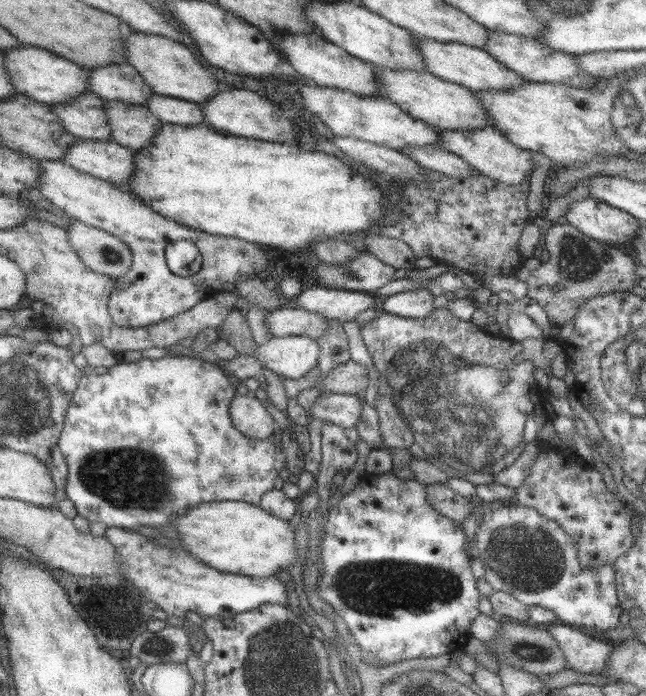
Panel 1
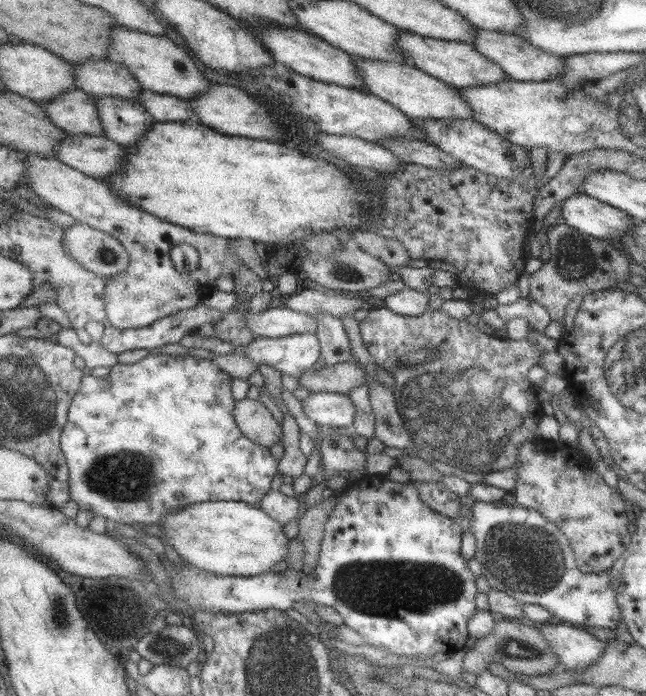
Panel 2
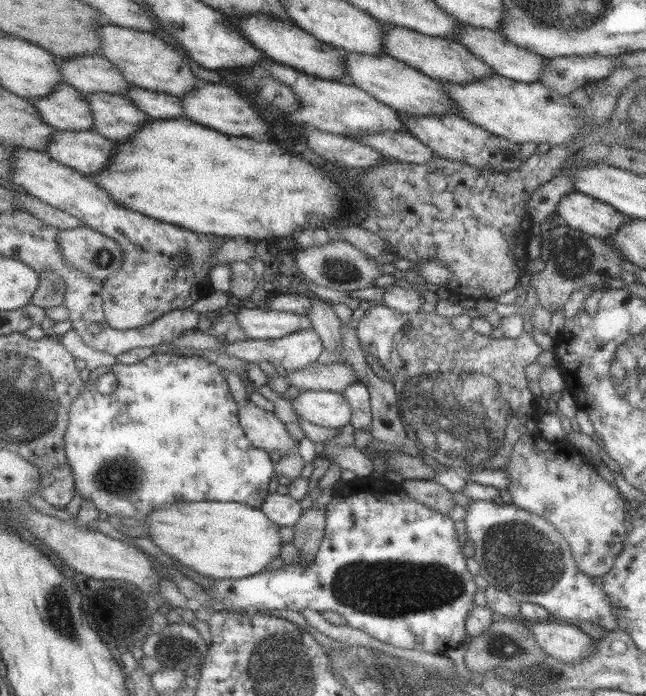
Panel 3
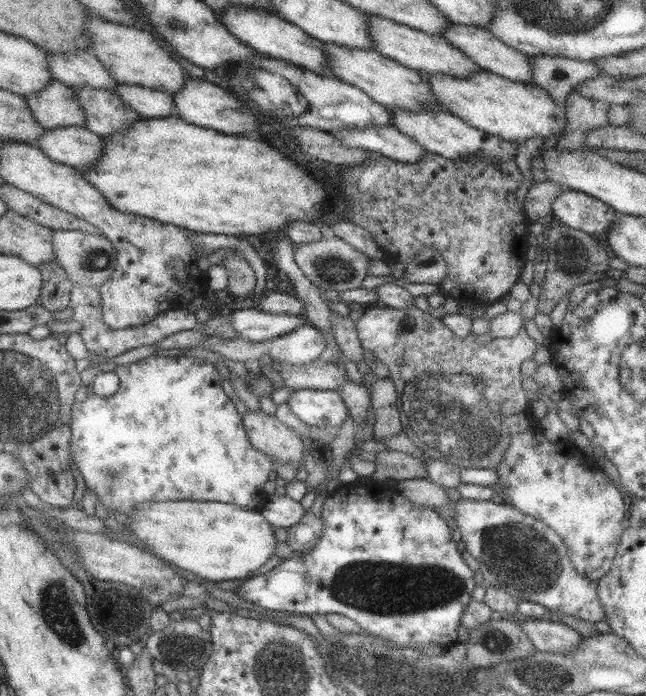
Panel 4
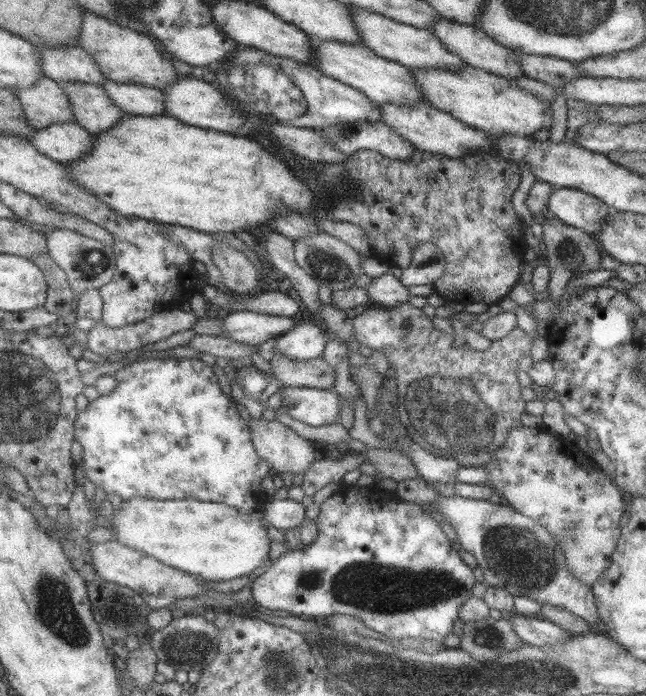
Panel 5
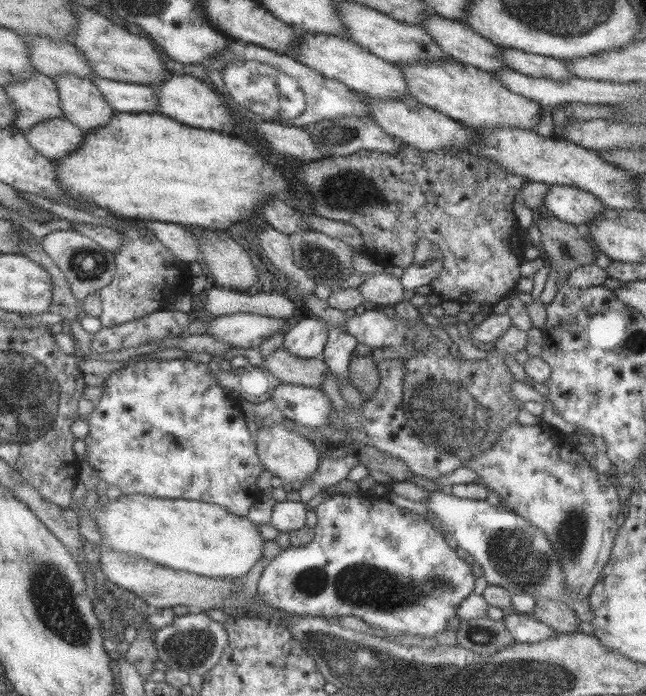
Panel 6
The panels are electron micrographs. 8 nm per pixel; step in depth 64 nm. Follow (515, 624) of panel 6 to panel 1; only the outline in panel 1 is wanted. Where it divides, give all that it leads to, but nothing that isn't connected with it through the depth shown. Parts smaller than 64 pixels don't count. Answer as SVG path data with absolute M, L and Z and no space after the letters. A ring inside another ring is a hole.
M561 622L551 624L547 630L553 640L557 642L559 650L567 660L567 668L581 672L581 674L597 674L607 662L613 646L609 642L597 640L593 634L581 628L571 628Z

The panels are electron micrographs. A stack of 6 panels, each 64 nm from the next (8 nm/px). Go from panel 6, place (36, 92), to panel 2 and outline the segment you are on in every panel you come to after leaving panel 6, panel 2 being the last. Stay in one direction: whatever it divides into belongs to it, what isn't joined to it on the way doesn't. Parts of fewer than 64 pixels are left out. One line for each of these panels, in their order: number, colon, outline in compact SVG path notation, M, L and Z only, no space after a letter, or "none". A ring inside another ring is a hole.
2: M69 88L55 96L53 100L39 102L45 110L45 116L49 122L57 128L61 128L67 134L97 134L103 136L103 128L97 116L95 100L91 94Z
3: M59 82L53 92L49 92L47 96L41 96L41 98L31 98L35 110L37 110L37 116L53 130L91 130L93 128L93 120L91 120L91 108L89 104L85 102L85 94L75 90L73 86L69 84L63 84Z
4: M49 80L45 88L33 94L23 94L33 120L49 130L61 126L83 126L83 112L77 104L75 90L59 80Z
5: M41 76L31 88L11 88L11 92L21 102L25 120L33 130L55 122L73 122L73 112L61 84L47 76Z

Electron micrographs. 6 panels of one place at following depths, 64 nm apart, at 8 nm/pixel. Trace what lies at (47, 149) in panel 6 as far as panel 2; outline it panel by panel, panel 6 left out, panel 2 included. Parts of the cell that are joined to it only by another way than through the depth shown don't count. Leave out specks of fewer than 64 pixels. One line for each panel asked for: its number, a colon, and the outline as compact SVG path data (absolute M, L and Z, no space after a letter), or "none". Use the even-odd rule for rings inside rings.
2: M67 134L51 156L69 168L75 168L95 180L103 180L105 176L121 170L125 148L97 134Z
3: M57 130L45 144L45 154L85 176L101 172L113 156L113 142L93 130Z
4: M75 124L41 132L35 146L57 164L67 164L79 172L101 156L103 138Z
5: M55 122L45 128L35 128L29 142L43 156L67 164L89 152L93 136L75 122Z

